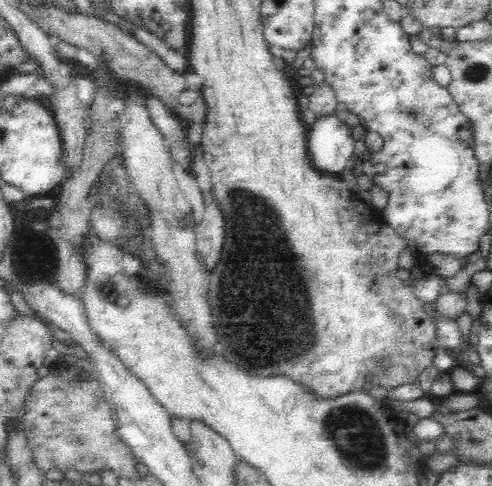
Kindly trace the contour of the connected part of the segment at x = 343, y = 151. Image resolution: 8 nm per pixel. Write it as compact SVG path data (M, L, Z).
M334 113L316 119L307 133L307 156L312 168L320 173L340 177L354 156L351 129Z

